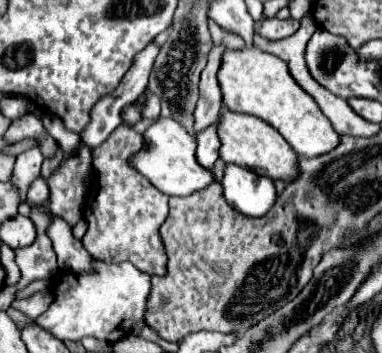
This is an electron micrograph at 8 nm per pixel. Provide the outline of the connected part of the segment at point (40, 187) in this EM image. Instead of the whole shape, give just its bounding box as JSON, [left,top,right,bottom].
[27,178,49,204]

